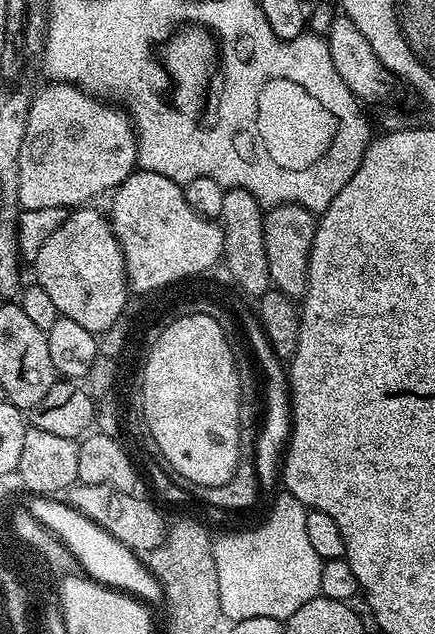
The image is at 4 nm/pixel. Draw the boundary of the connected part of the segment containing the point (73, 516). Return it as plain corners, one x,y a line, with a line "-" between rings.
32,495
27,499
26,513
33,516
69,549
91,580
135,596
149,606
152,604
158,607
163,604
164,592
145,562
121,541
110,536
101,525
95,525
93,521
86,519
86,515
74,511
67,500
57,499
52,495

